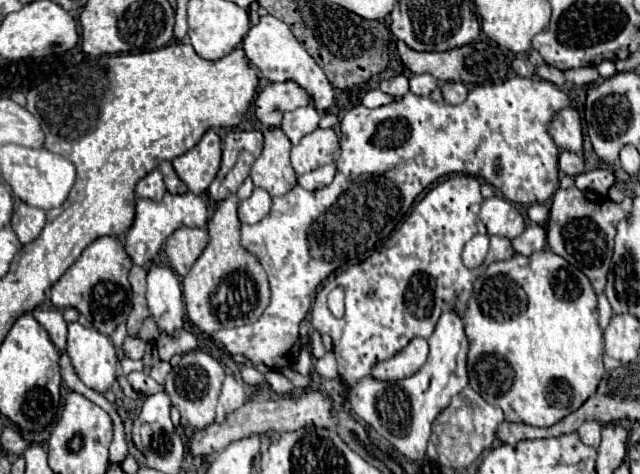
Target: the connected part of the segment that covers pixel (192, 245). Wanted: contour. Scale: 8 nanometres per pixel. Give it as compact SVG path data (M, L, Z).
M204 227L176 229L166 239L166 255L172 269L184 277L194 265L194 261L202 255L206 245L208 245L208 231Z

